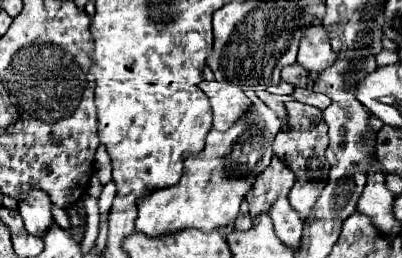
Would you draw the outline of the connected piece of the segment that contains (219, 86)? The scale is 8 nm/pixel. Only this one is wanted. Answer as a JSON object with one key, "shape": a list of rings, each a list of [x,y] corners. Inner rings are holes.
{"shape":[[[201,80],[197,84],[209,98],[213,108],[213,128],[225,130],[245,114],[249,108],[249,98],[243,94],[241,88],[229,84],[229,82],[217,82],[217,80]]]}

